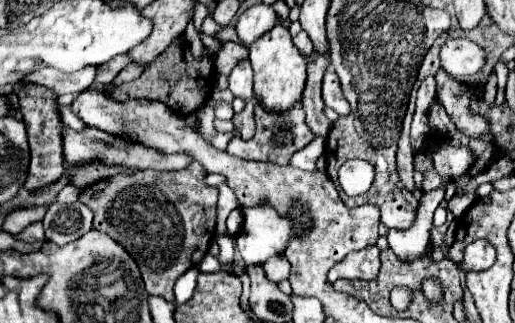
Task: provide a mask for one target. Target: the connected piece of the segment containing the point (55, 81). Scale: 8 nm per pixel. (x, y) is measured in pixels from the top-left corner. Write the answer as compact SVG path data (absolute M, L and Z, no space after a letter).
M86 66L74 74L62 74L60 70L52 70L52 68L40 68L32 74L28 74L22 82L36 82L42 86L48 86L52 92L56 94L72 94L72 92L82 92L84 88L88 88L98 74L98 66Z

